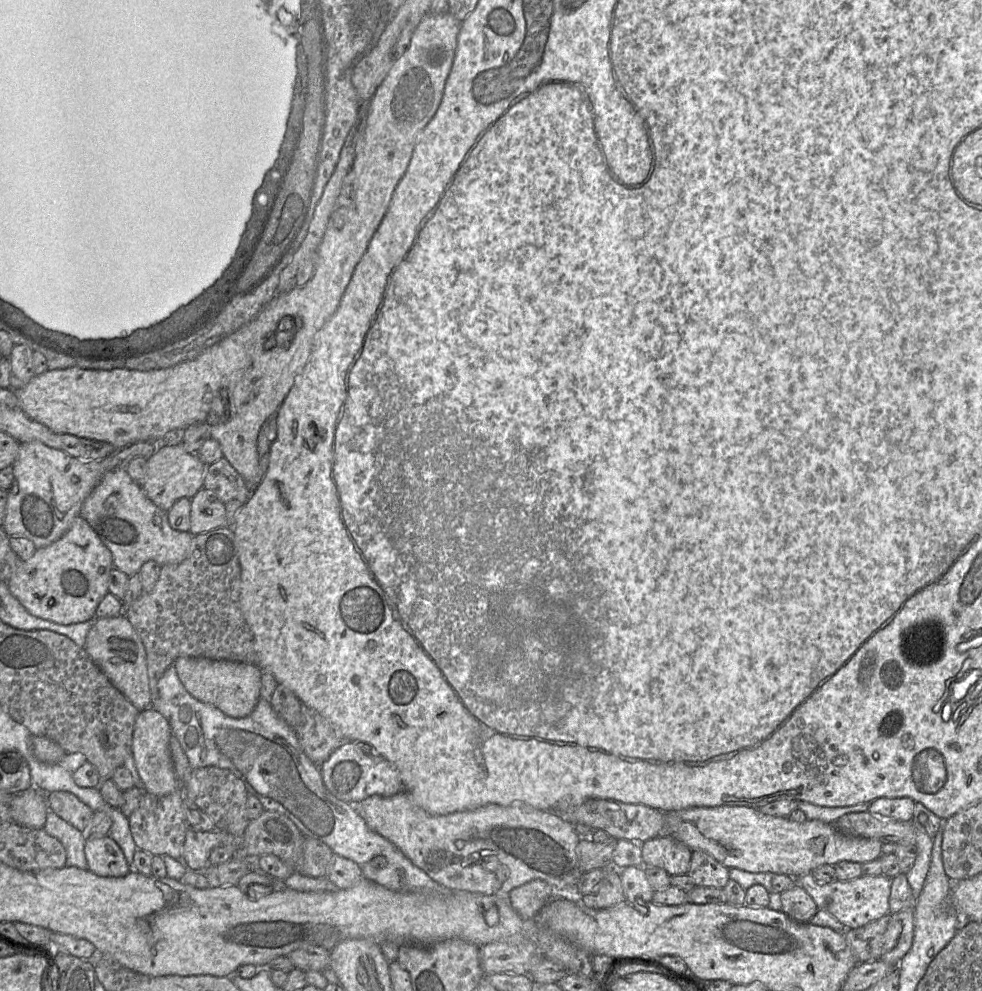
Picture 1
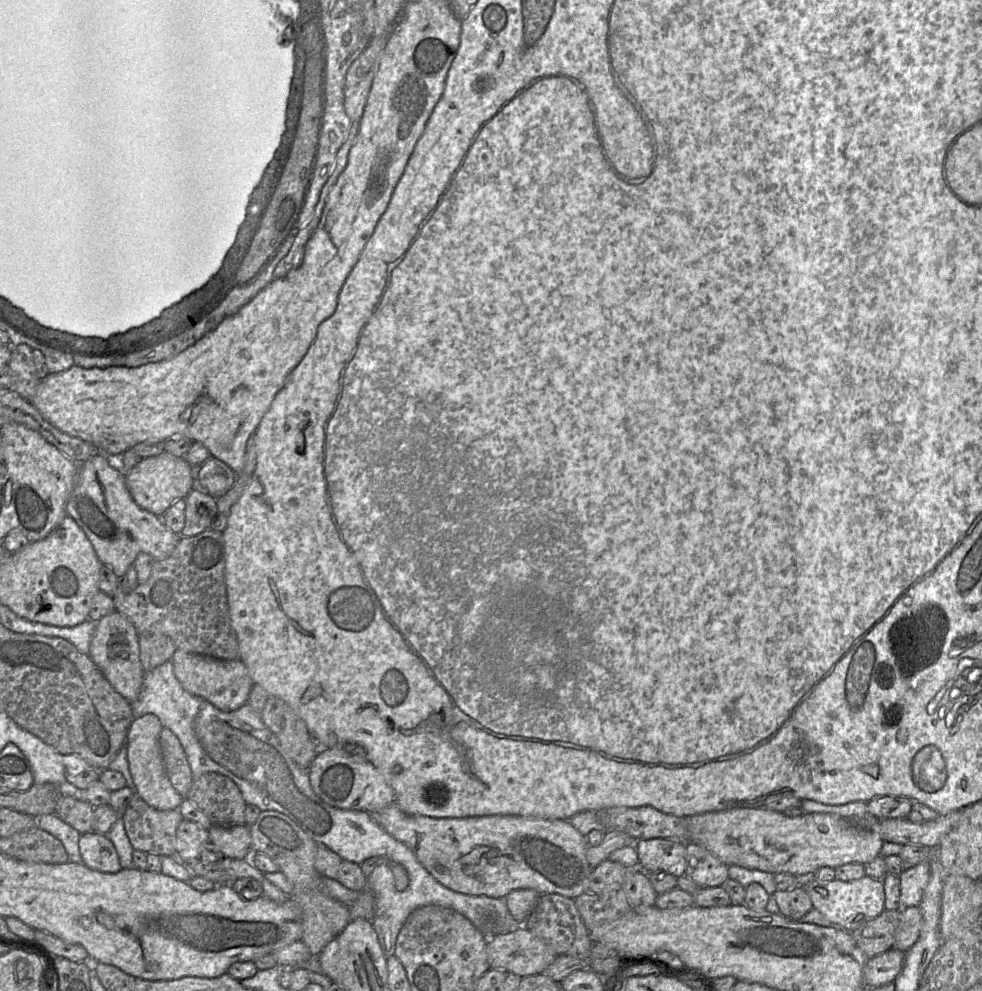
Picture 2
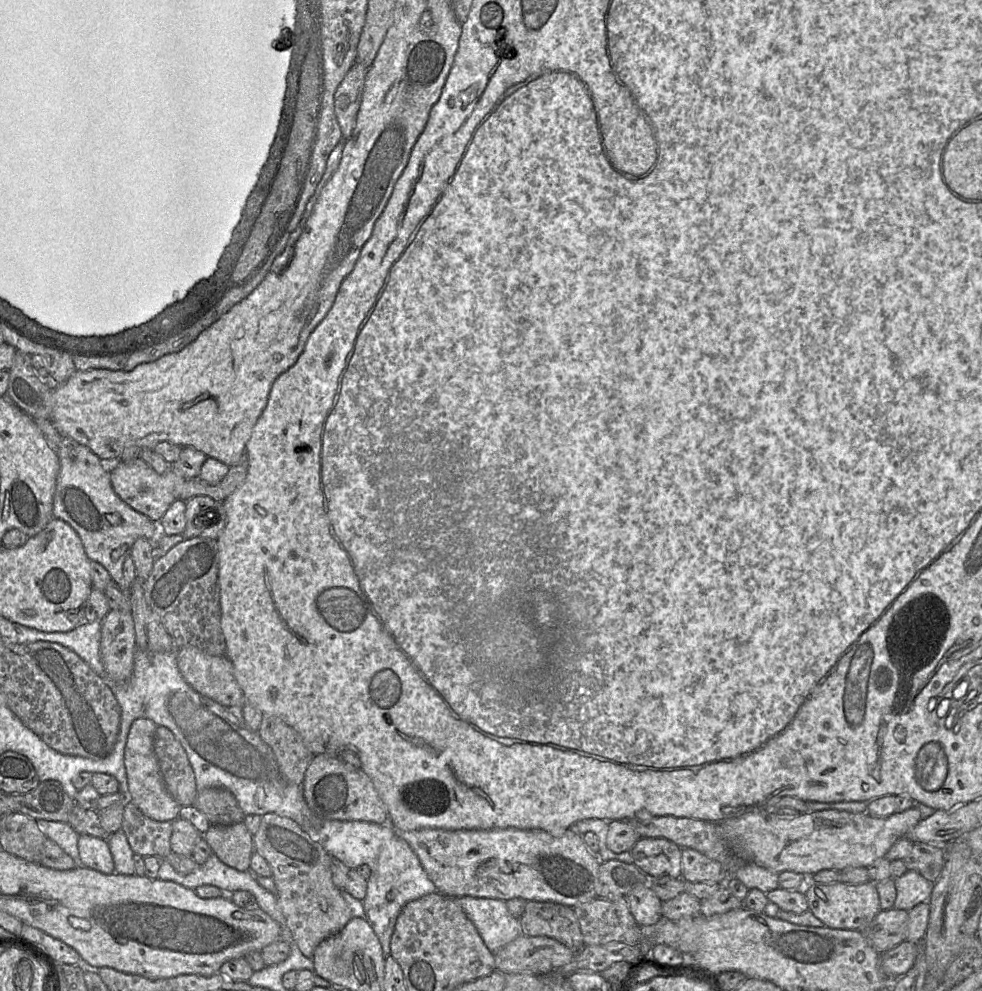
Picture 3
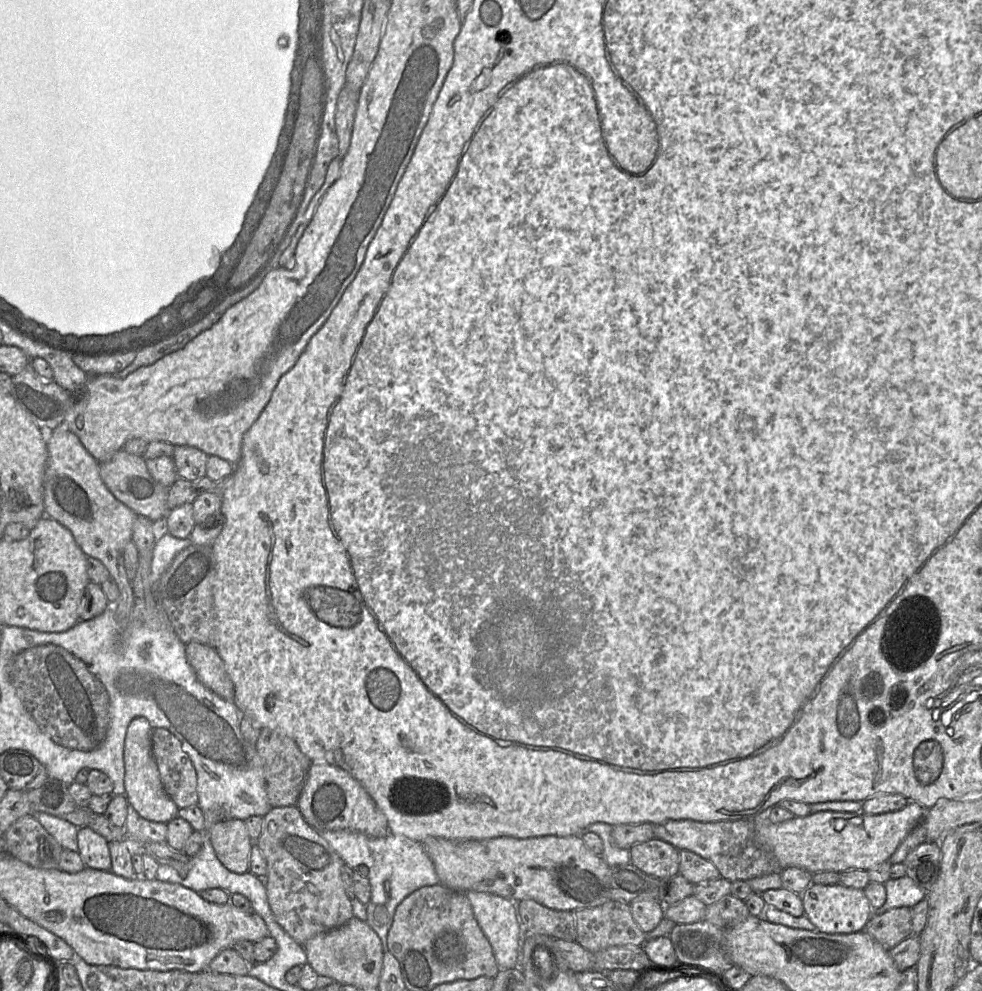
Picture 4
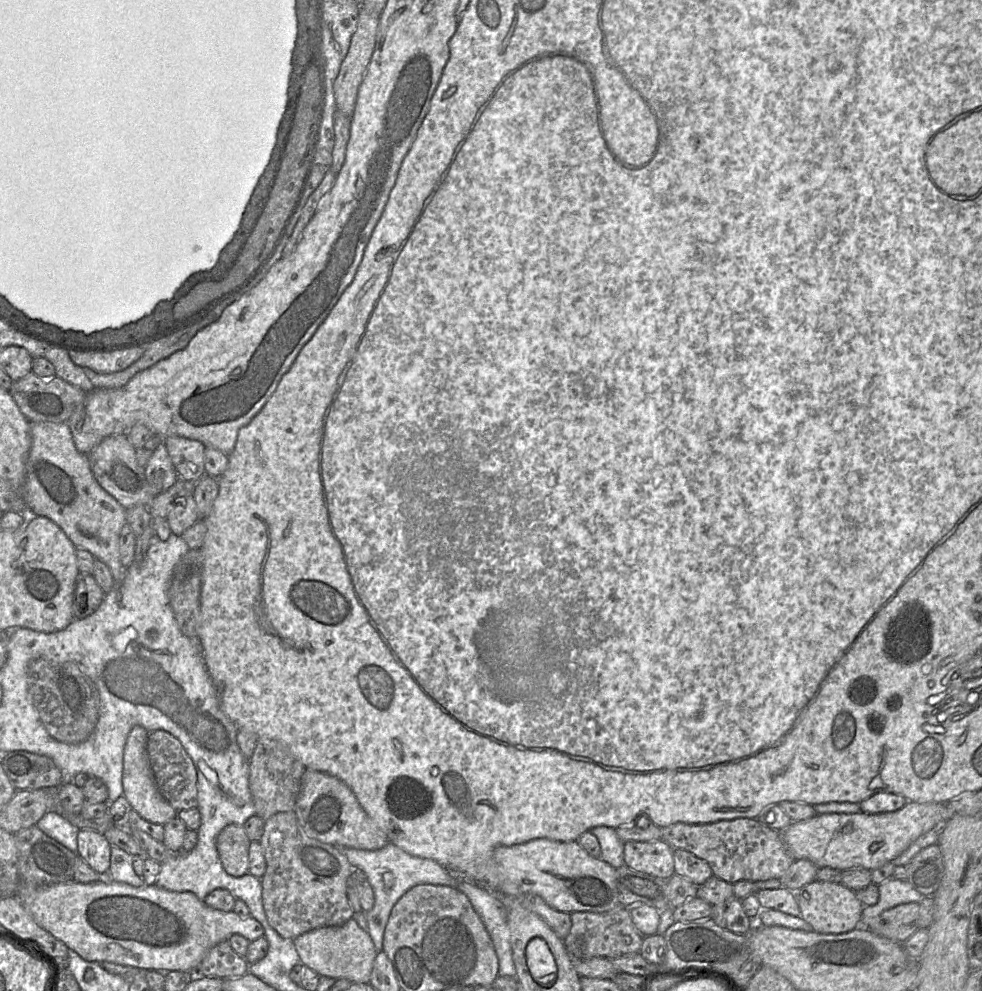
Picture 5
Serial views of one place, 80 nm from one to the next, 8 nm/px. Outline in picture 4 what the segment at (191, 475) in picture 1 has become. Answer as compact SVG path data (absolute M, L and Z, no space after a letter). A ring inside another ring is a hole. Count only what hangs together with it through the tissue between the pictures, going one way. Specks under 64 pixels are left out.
M121 449L107 461L100 463L100 476L110 492L136 515L144 516L153 522L167 517L169 488L153 479L142 456Z

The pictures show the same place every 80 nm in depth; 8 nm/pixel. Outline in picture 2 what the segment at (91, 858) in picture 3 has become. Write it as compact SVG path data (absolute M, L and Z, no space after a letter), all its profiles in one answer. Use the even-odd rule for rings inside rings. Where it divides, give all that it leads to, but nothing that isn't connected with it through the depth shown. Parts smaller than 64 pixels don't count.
M97 832L80 836L79 849L83 863L102 873L117 873L122 870L115 846L107 835Z

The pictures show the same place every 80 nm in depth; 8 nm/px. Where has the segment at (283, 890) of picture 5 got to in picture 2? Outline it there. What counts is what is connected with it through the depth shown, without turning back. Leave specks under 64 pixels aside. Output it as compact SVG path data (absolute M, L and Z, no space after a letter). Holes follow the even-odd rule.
M273 810L260 813L257 821L250 826L250 835L252 853L268 856L292 884L293 893L290 898L296 901L302 910L301 941L307 945L312 956L318 956L351 921L349 907L327 896L321 890L323 876L314 866L318 844L290 818Z

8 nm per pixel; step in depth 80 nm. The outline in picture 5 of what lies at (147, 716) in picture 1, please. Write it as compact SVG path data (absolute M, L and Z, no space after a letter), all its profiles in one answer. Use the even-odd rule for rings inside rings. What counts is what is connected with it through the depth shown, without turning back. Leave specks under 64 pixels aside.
M139 725L134 726L128 735L123 757L123 796L142 818L155 824L165 825L177 816L178 811L164 799L157 788L147 754L148 735L149 732Z

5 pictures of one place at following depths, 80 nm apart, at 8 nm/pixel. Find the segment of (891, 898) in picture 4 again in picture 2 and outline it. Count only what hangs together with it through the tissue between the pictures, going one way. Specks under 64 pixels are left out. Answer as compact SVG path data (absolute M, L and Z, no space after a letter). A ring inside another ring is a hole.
M924 860L908 870L903 870L898 877L901 908L918 906L930 880L930 861Z

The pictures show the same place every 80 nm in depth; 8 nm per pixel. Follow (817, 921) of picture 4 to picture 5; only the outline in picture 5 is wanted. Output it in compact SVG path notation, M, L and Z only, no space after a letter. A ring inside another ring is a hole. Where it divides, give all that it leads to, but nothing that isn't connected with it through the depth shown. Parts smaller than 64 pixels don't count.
M815 879L799 890L792 891L796 893L796 900L801 913L800 917L812 926L814 932L822 934L846 933L860 926L864 905L857 898L855 891L842 883Z

